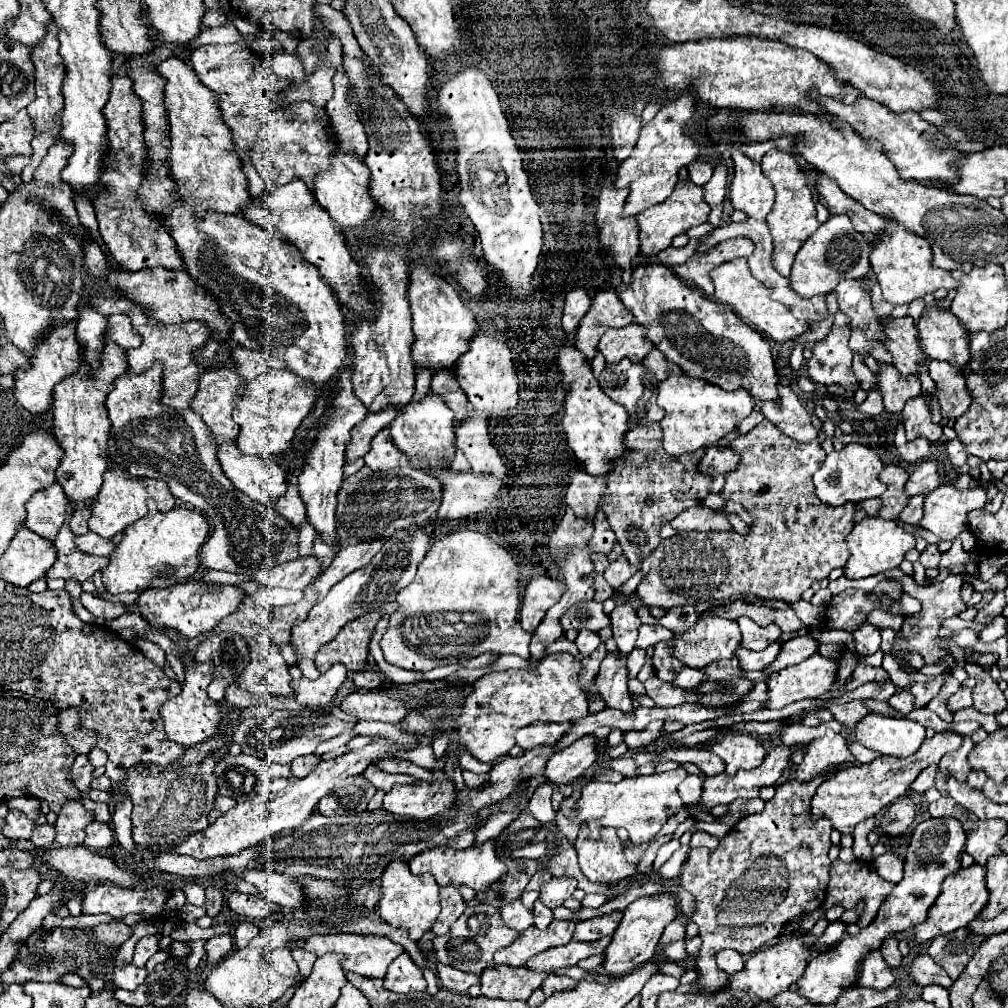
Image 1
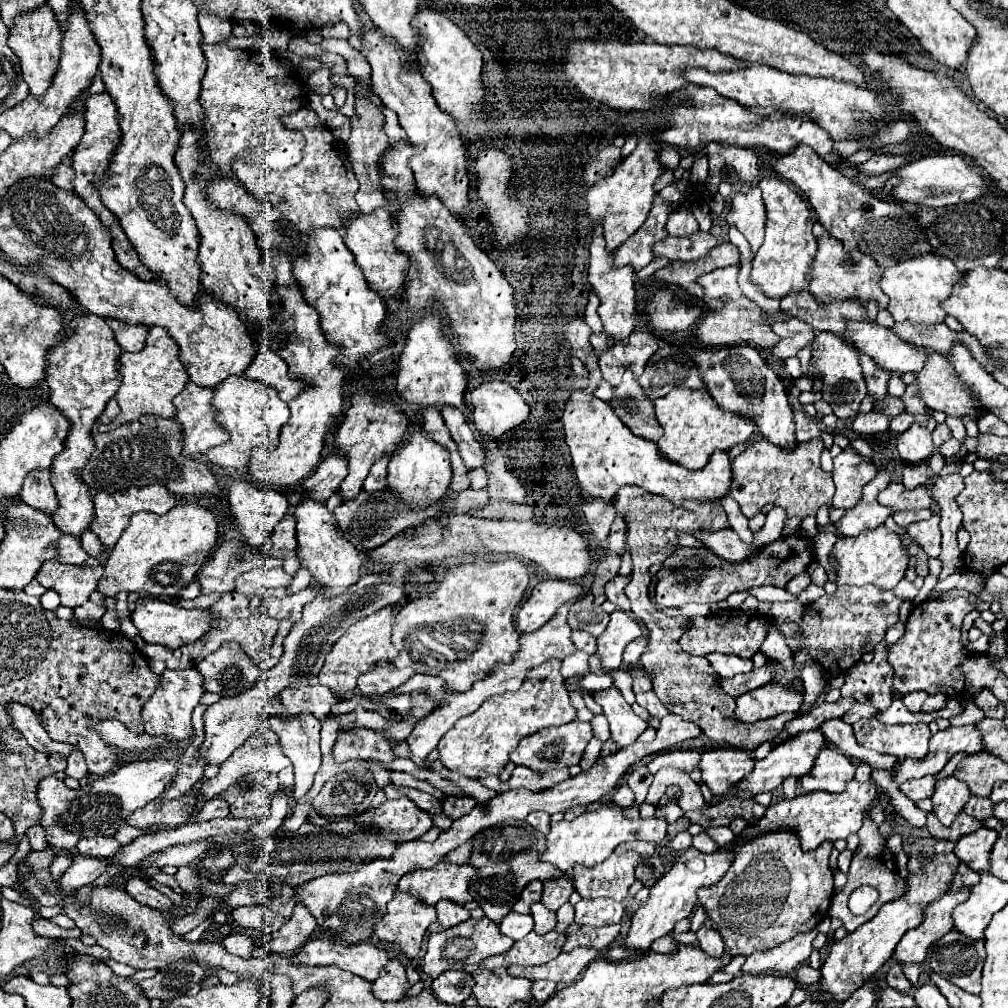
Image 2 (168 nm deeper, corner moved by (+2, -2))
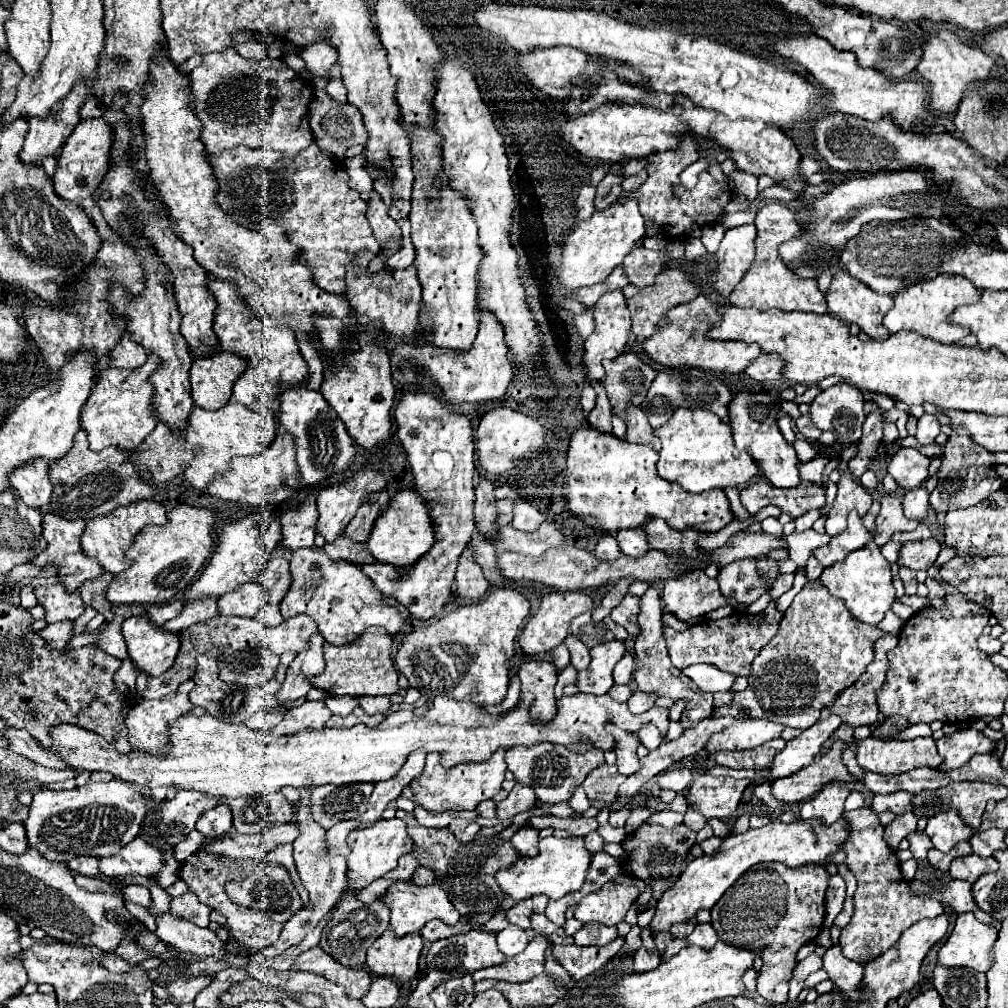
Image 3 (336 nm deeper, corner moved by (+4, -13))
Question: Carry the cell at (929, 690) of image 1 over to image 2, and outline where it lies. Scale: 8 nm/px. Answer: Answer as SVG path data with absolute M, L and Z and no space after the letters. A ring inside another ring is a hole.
M913 692L913 694L905 694L903 696L903 704L909 708L909 712L919 712L923 700L927 698L925 692Z

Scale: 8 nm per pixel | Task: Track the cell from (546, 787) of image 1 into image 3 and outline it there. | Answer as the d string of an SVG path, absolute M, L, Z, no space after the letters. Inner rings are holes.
M521 827L513 837L511 837L511 845L519 851L519 855L523 857L533 857L537 855L539 847L539 829L535 827Z

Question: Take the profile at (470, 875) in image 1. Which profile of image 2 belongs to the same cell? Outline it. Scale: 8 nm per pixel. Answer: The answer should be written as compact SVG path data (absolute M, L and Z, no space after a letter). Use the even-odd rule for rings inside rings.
M441 862L427 870L415 870L399 880L399 890L417 896L427 906L435 906L439 900L453 900L455 904L471 902L469 878L477 874L477 868L463 864Z

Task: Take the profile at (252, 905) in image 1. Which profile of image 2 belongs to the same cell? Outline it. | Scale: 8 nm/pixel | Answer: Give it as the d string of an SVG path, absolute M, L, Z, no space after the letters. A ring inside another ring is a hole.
M263 904L239 906L233 910L233 918L243 928L253 928L260 932L275 932L279 930L288 919L275 914Z

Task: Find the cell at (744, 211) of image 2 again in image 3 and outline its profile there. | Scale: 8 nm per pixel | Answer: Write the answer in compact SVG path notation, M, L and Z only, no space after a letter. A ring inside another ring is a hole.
M753 223L725 231L725 237L715 253L717 269L711 273L711 289L723 297L745 277L755 259L757 229Z

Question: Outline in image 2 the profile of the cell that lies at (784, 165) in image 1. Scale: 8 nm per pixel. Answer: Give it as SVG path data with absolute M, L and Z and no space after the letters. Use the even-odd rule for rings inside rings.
M775 176L763 178L759 182L763 192L763 202L767 210L765 240L751 262L751 282L769 298L785 298L791 292L809 292L809 268L817 252L817 238L811 232L813 214L807 202L793 190L793 186Z

